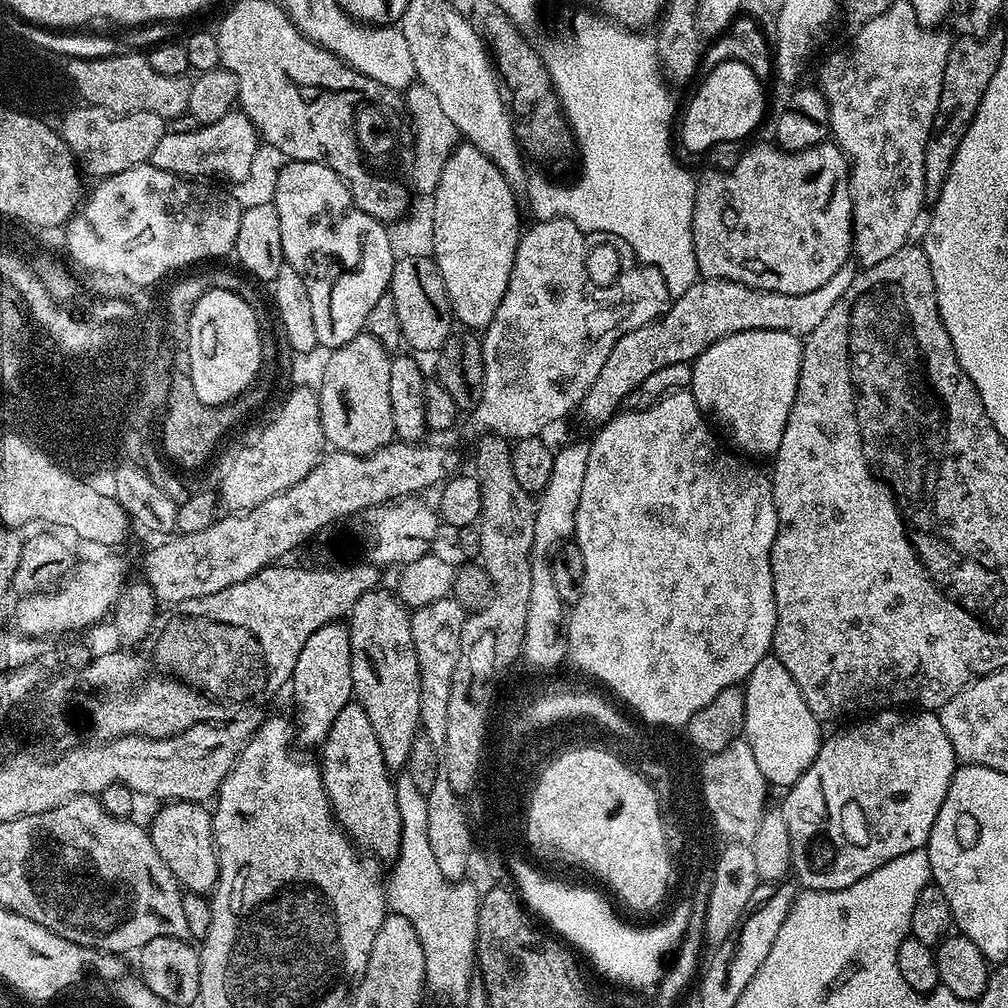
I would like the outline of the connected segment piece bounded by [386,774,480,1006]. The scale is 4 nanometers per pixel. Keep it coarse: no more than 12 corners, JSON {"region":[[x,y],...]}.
{"region":[[394,780],[386,904],[416,928],[424,982],[463,1006],[480,896],[438,870],[425,793]]}

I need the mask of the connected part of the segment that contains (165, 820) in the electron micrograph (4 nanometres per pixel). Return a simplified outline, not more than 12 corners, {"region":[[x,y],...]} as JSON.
{"region":[[174,800],[150,823],[181,889],[211,893],[220,863],[212,812]]}

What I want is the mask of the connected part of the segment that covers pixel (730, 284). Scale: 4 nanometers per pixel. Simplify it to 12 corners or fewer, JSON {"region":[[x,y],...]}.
{"region":[[855,263],[778,294],[697,279],[660,319],[614,342],[578,413],[593,426],[673,362],[746,330],[807,337]]}

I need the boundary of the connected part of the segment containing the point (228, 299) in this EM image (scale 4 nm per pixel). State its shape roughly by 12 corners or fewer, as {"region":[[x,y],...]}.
{"region":[[210,289],[190,314],[204,400],[235,399],[259,374],[255,311]]}

